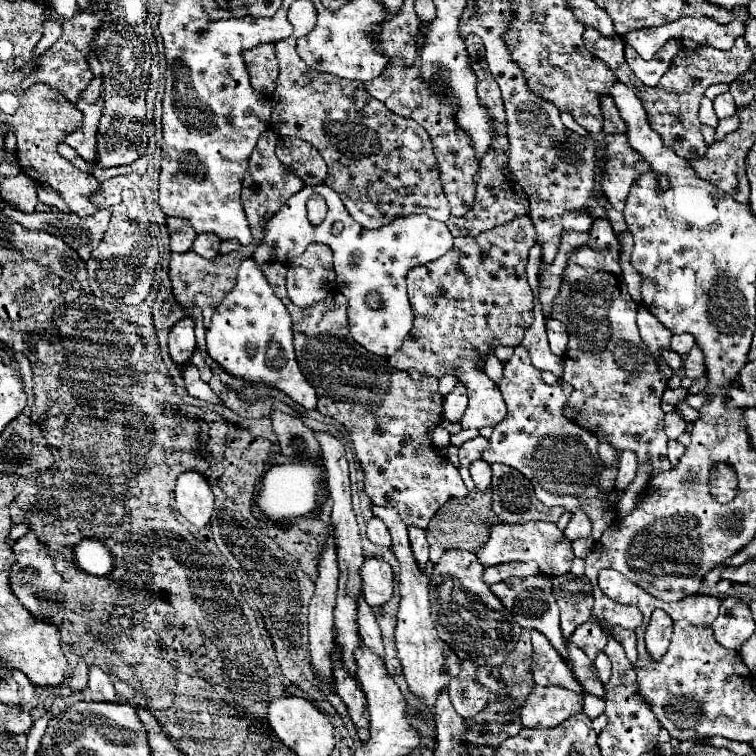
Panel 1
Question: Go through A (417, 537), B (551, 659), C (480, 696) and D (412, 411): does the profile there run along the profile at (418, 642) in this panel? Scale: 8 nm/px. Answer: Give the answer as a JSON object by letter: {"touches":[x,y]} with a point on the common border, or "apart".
{"A":{"touches":[413,551]},"B":"apart","C":{"touches":[457,675]},"D":{"touches":[393,508]}}

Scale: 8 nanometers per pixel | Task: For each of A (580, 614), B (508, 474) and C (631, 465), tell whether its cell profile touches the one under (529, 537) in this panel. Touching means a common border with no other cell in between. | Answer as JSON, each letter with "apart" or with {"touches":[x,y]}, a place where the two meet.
{"A":{"touches":[561,574]},"B":{"touches":[527,520]},"C":"apart"}

